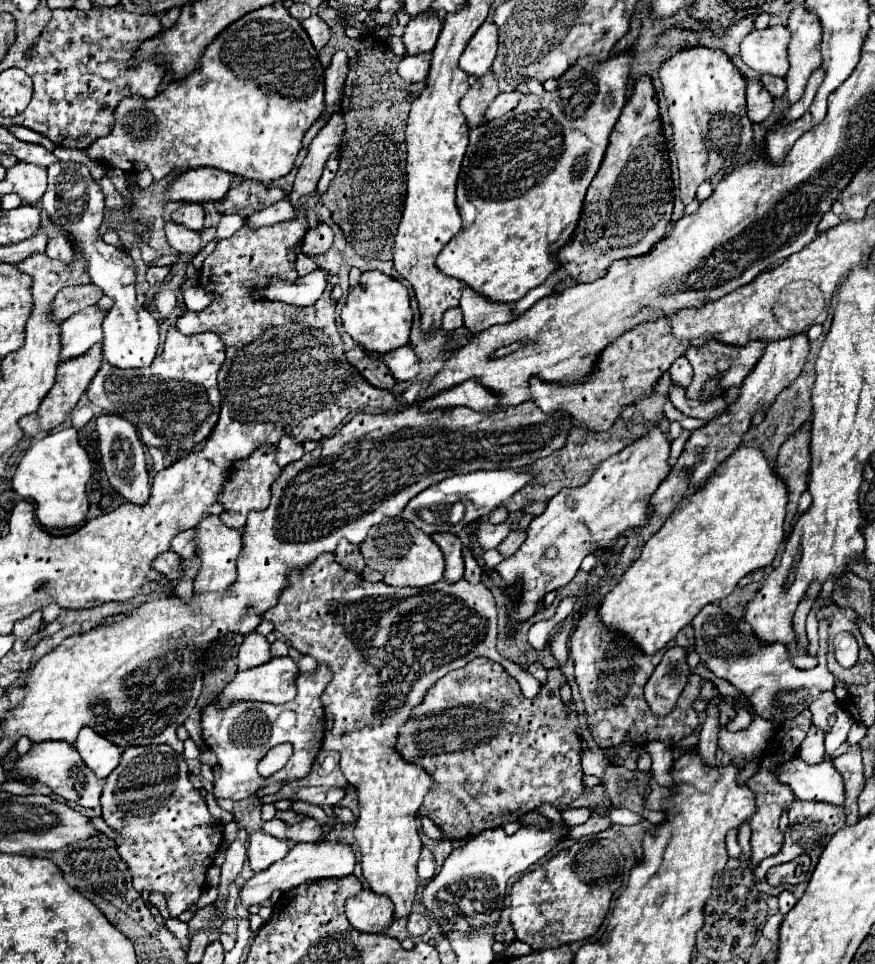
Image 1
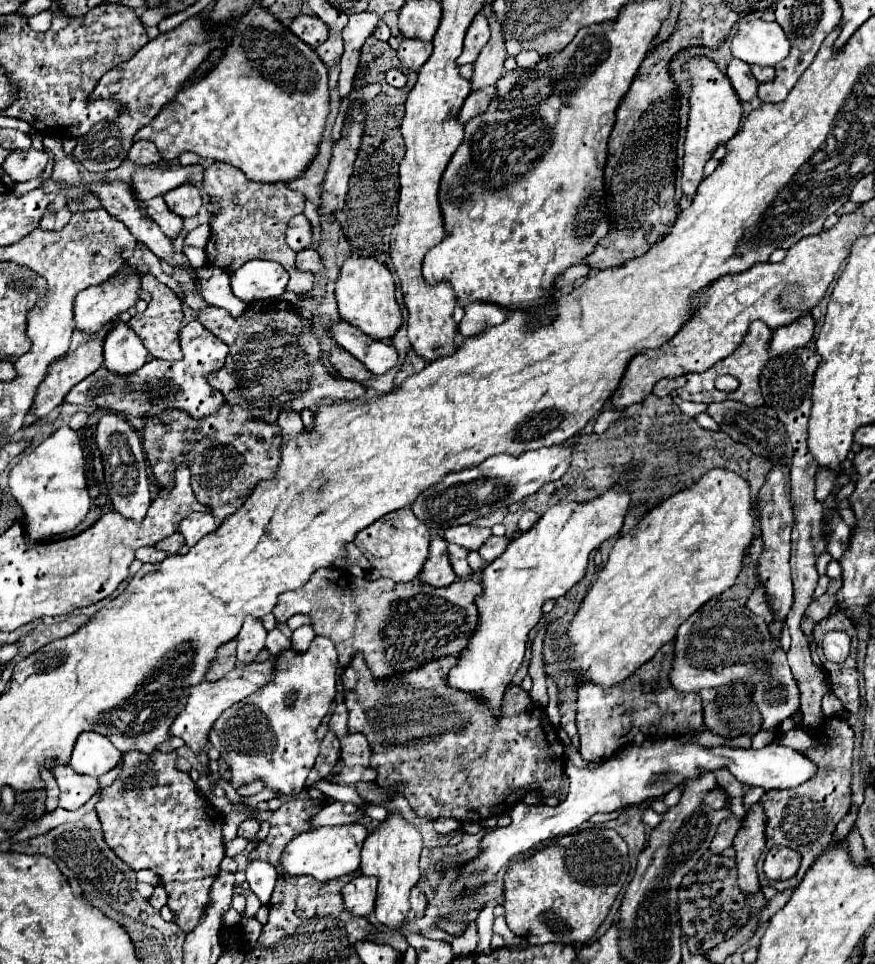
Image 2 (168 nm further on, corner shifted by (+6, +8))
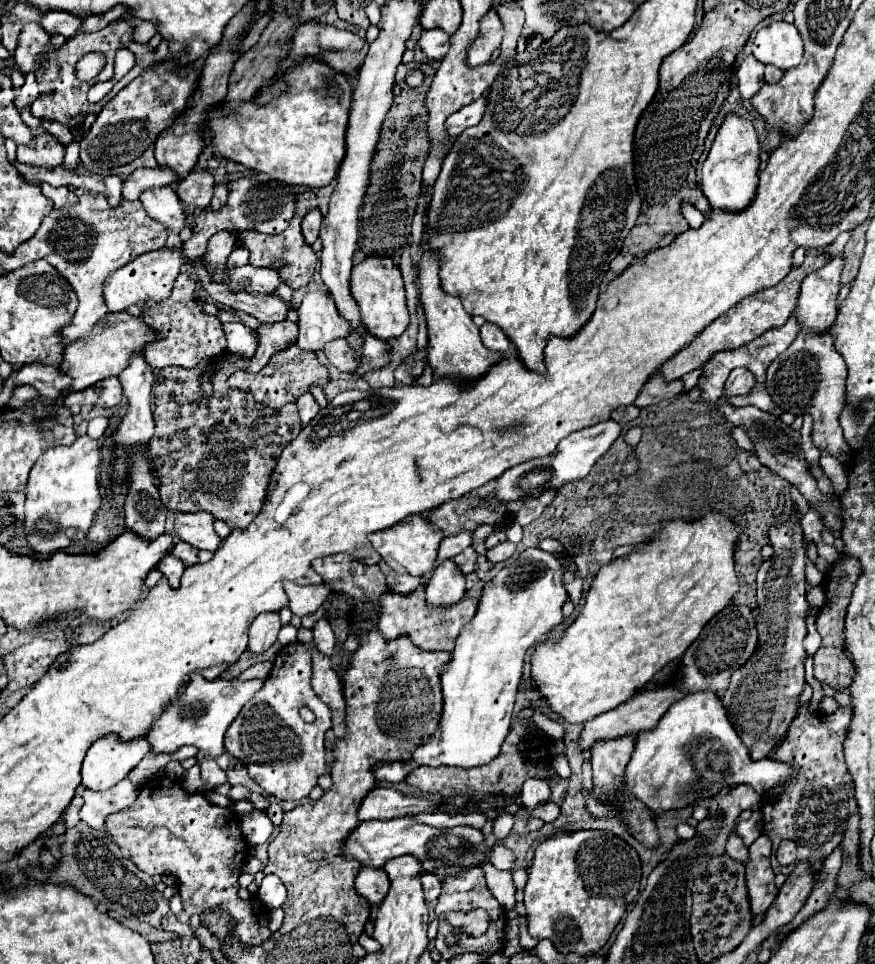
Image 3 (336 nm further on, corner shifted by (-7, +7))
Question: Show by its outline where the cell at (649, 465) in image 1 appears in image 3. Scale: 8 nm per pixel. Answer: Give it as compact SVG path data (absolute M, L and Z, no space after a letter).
M572 537L572 549L566 549L566 557L542 551L538 547L526 549L484 585L484 593L478 601L478 611L472 623L468 623L468 627L464 627L464 631L460 633L460 639L456 639L454 655L450 657L448 667L442 671L444 711L442 711L442 721L440 721L436 735L432 735L424 745L420 745L412 753L410 763L402 763L402 761L378 763L372 769L378 785L384 781L400 783L418 765L478 767L478 765L490 763L500 753L500 745L504 743L508 729L510 729L512 709L514 709L516 693L518 693L520 679L522 679L524 657L536 641L540 641L550 629L562 623L562 605L568 601L568 591L564 587L564 575L576 573L574 559L576 559L578 547L580 547L580 537Z

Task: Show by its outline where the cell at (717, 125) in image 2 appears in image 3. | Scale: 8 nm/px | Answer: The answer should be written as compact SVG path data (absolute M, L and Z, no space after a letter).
M728 113L714 137L710 153L702 165L702 193L714 209L742 211L756 193L758 185L758 159L760 141L752 121L740 117L738 113Z

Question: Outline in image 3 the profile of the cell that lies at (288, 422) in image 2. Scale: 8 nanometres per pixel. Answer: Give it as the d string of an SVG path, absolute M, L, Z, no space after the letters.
M304 393L304 395L296 401L296 405L298 405L298 413L300 413L302 427L306 427L306 425L318 415L318 411L320 411L320 407L316 405L316 401L314 401L314 397L312 397L310 393Z

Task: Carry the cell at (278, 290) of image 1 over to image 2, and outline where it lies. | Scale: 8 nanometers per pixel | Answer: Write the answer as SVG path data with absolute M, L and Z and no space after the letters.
M249 260L231 276L231 288L237 298L251 304L255 300L273 300L285 292L289 274L277 262Z

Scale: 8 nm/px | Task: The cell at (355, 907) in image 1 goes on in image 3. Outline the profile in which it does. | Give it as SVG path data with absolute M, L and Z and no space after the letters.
M362 867L356 875L356 893L362 895L370 905L380 905L390 889L388 875L382 869Z

